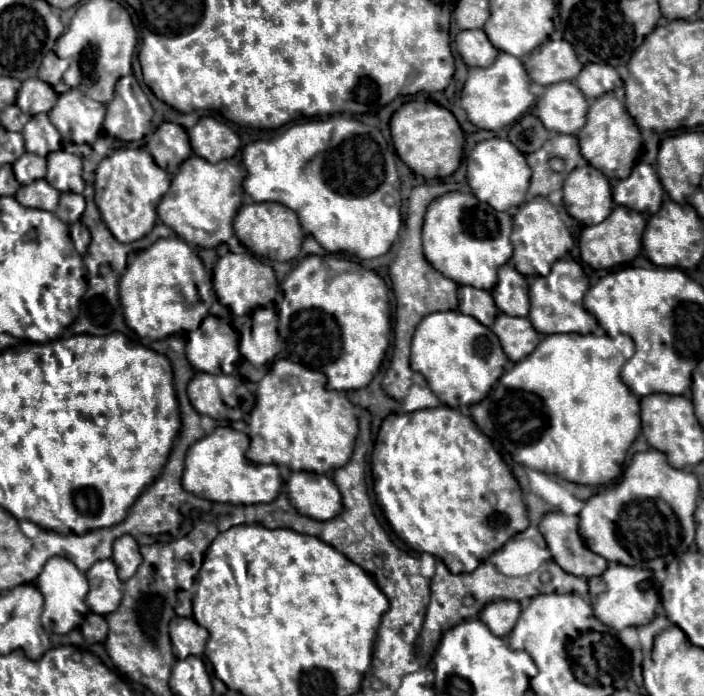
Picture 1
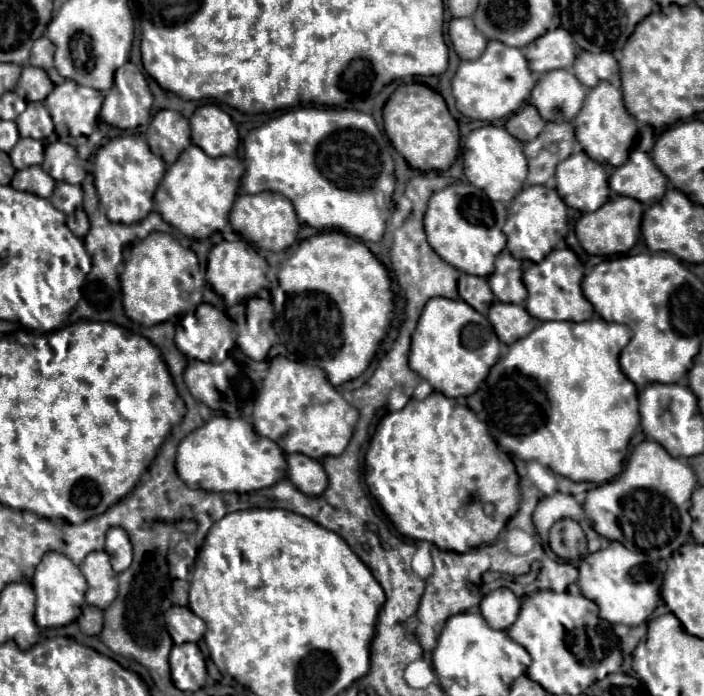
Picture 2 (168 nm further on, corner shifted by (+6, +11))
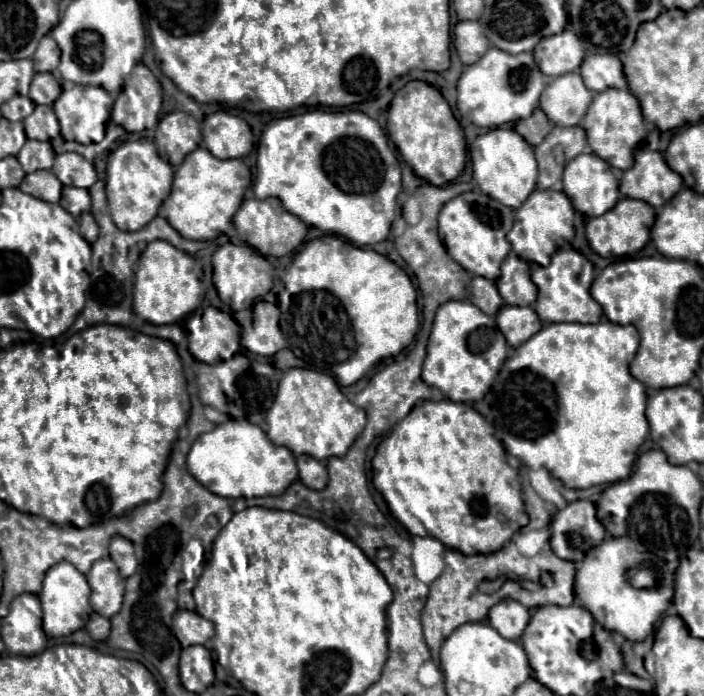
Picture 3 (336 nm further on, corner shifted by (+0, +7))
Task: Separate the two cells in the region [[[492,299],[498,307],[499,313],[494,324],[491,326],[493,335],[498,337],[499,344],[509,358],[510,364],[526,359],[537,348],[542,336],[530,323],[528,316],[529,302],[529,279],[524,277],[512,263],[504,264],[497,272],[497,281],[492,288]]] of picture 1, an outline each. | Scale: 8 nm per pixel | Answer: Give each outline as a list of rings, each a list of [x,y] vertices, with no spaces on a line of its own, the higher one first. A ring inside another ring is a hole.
[[[512,263],[498,269],[497,281],[491,292],[499,313],[514,317],[528,316],[529,279],[520,274]]]
[[[498,313],[497,319],[495,319],[491,329],[493,335],[498,337],[499,344],[502,346],[507,358],[509,358],[510,364],[526,359],[526,356],[529,356],[530,353],[537,348],[542,339],[541,334],[536,331],[534,325],[530,323],[528,317],[514,317]]]

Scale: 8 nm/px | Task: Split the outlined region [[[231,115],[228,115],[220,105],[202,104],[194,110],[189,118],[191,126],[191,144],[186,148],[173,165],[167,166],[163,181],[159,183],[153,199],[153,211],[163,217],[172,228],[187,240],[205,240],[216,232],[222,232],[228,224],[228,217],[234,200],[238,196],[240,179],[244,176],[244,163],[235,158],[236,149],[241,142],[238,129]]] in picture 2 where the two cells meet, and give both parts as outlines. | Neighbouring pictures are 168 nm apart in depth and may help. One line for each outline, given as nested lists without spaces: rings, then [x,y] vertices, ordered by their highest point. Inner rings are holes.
[[[218,103],[197,107],[189,118],[191,144],[214,158],[235,155],[241,139],[230,116]]]
[[[190,144],[173,165],[167,166],[167,171],[163,181],[159,183],[153,199],[153,211],[163,217],[172,228],[179,234],[185,236],[187,240],[205,240],[216,232],[222,232],[228,224],[228,217],[232,209],[234,200],[238,196],[238,186],[240,179],[244,176],[244,163],[233,156],[210,157],[204,153],[197,145]]]

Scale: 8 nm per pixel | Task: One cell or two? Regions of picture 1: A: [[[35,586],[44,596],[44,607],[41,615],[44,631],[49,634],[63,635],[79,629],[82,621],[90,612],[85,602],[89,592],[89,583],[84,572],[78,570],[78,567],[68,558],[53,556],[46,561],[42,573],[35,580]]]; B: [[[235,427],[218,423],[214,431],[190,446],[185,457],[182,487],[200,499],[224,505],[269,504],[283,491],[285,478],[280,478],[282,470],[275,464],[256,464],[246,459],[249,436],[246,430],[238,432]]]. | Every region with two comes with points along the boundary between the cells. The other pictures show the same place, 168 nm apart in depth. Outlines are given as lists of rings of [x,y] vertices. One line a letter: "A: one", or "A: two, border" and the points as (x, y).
A: one
B: one

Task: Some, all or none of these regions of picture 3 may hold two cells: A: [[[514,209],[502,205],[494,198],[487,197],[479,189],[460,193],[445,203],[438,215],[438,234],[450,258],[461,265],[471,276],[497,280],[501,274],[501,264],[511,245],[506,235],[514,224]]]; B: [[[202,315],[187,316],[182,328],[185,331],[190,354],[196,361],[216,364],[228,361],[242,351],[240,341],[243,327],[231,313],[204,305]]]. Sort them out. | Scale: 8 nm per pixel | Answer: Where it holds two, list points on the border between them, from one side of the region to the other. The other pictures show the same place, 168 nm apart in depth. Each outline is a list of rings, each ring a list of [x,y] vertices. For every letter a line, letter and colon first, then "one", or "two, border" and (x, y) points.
A: one
B: one

